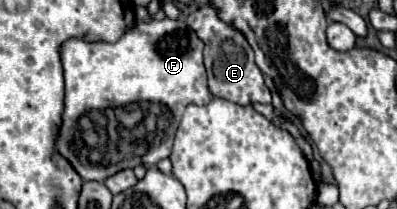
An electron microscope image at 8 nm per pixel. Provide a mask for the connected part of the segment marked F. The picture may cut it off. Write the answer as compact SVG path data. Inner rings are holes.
M166 17L150 23L138 21L134 29L124 33L116 43L86 43L82 39L70 39L62 45L62 65L66 79L66 107L56 149L74 165L84 181L104 181L122 169L156 165L170 155L184 109L190 103L206 105L212 101L202 63L202 41L182 19Z

